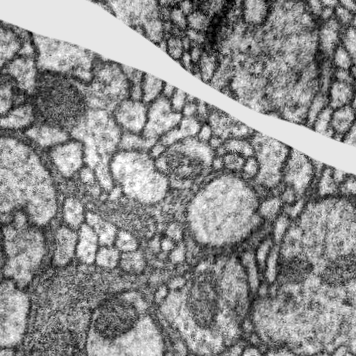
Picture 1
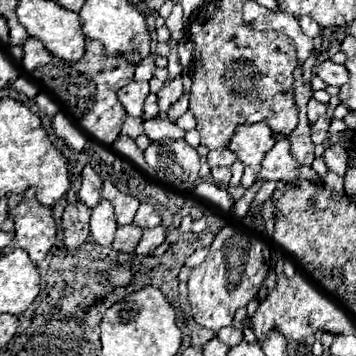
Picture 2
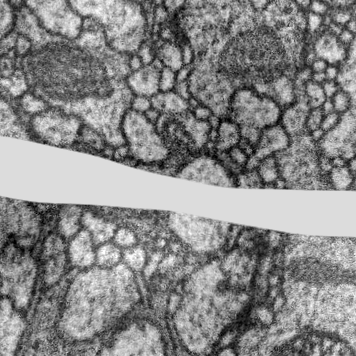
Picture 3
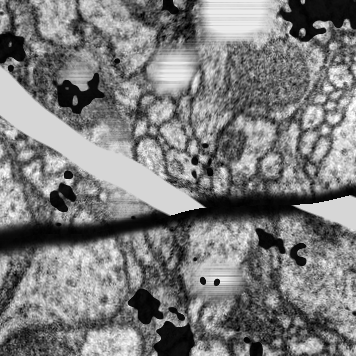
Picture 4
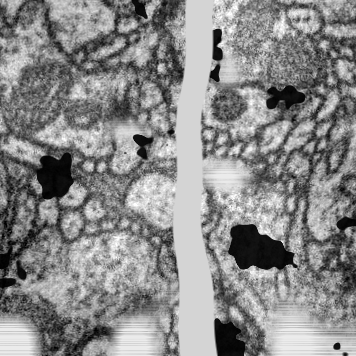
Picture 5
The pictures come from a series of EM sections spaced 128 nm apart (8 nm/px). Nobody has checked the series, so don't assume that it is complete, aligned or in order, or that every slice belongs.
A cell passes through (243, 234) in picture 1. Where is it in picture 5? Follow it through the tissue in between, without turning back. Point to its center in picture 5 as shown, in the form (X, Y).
(159, 200)

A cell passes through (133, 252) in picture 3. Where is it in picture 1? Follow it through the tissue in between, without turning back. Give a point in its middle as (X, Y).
(134, 263)

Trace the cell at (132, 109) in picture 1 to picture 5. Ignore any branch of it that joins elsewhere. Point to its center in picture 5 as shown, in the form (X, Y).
(151, 94)

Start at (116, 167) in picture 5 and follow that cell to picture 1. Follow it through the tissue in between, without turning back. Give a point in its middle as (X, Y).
(135, 171)

